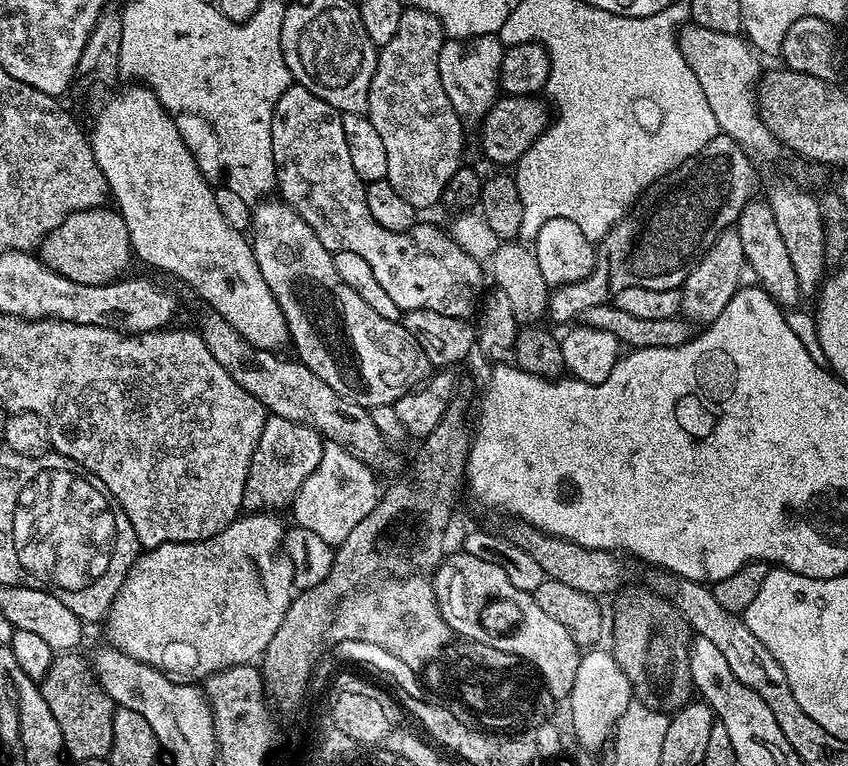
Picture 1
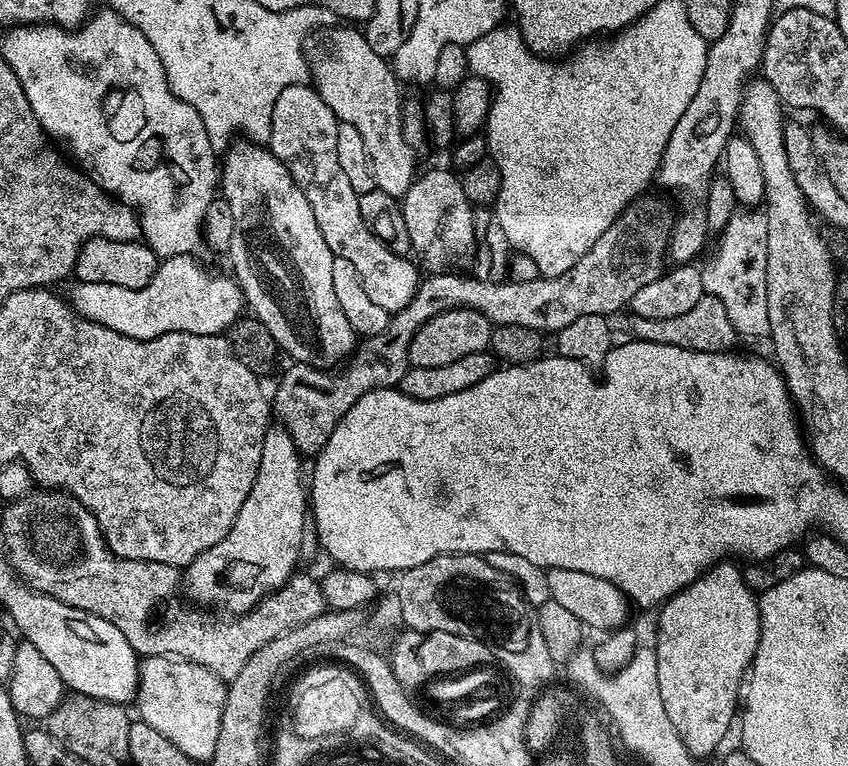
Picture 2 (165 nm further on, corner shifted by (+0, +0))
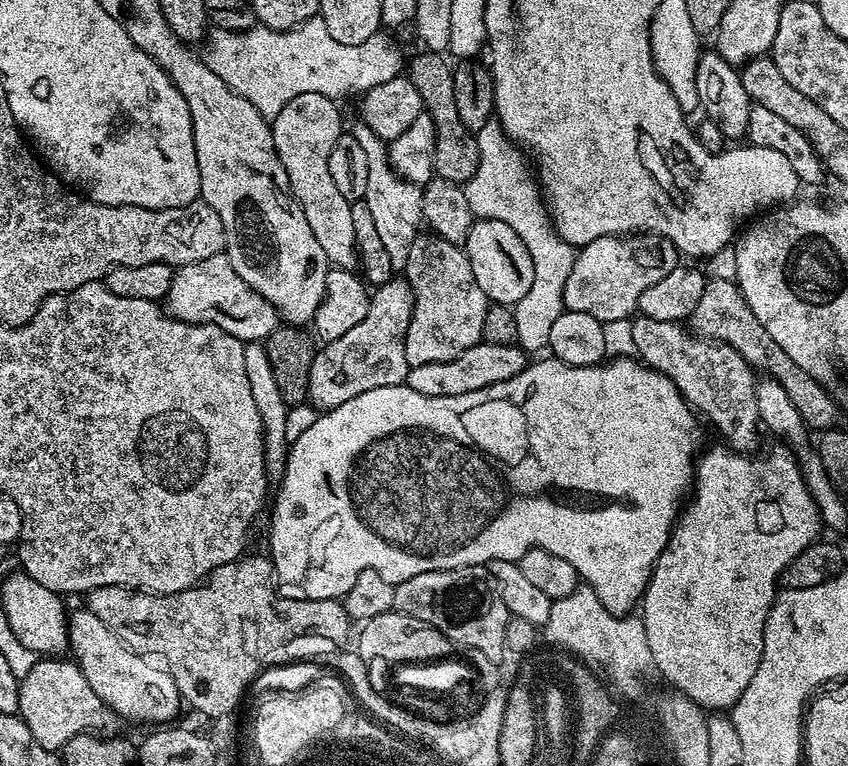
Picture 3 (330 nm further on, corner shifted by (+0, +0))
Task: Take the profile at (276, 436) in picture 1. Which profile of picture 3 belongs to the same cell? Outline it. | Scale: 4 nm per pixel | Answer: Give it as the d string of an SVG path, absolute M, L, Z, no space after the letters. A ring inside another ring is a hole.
M393 278L379 285L371 293L368 302L368 313L358 326L353 326L342 338L327 341L317 351L314 366L310 366L310 386L307 403L313 404L316 410L327 410L342 406L342 402L350 402L350 398L358 398L366 390L378 390L382 386L394 386L405 383L408 379L408 363L406 362L406 330L410 326L410 318L414 310L412 288L403 278Z

